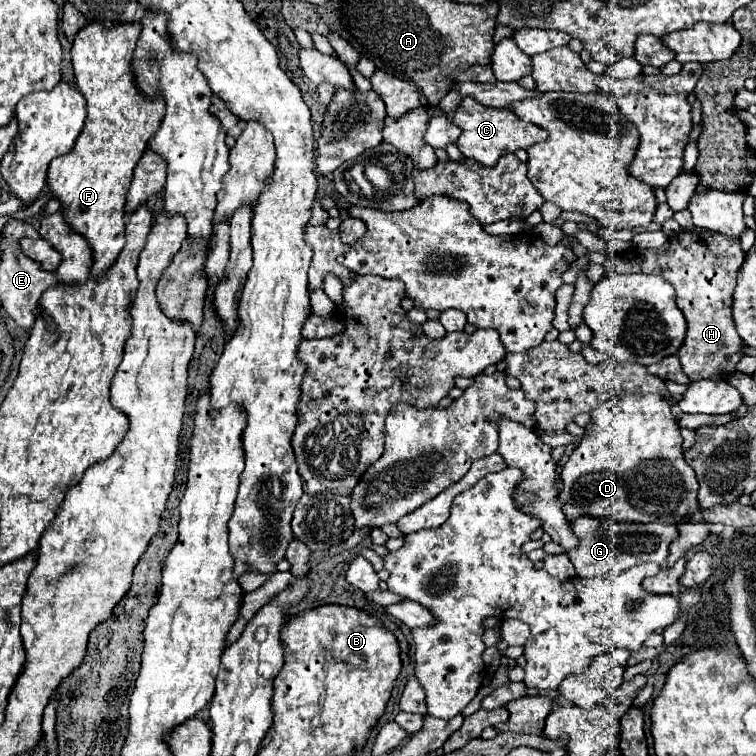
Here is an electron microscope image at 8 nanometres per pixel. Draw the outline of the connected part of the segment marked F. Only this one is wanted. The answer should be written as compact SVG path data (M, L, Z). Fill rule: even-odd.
M91 22L75 34L71 48L75 84L85 96L87 118L73 150L49 164L47 184L53 196L59 198L69 226L89 240L93 248L95 262L91 276L105 274L125 246L125 196L131 186L133 168L165 114L161 100L145 100L137 92L137 84L133 84L133 74L129 72L139 34L139 22L117 24L113 28Z

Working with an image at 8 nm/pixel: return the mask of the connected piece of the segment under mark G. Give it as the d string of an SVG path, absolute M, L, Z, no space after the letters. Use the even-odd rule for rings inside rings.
M581 516L581 520L573 520L569 528L577 536L579 546L567 556L573 562L577 576L581 578L593 578L607 572L617 574L643 562L655 562L663 566L669 554L669 544L677 538L677 526L617 524L615 520L593 520L591 516Z

